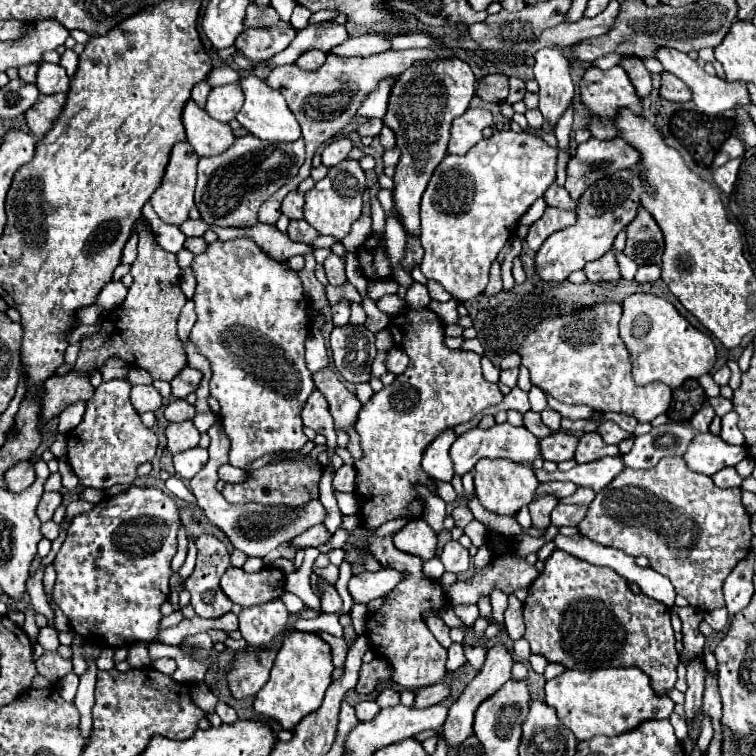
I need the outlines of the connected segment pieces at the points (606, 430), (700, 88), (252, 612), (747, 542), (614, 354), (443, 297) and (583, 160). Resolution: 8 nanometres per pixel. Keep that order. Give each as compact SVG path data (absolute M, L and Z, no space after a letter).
M603 422L597 432L601 434L601 438L603 438L607 444L619 444L619 442L623 442L623 440L627 440L627 438L633 438L631 432L619 428L615 422Z
M661 48L657 50L657 60L665 66L667 72L675 74L677 78L681 78L693 92L693 102L697 104L697 108L703 112L703 114L709 114L709 116L717 116L729 108L735 108L735 106L747 106L749 104L749 92L747 92L747 86L743 82L725 82L721 80L719 76L709 76L701 66L697 66L695 60L691 60L687 54L683 52L677 52L673 48Z
M277 598L273 602L243 608L239 614L239 630L249 646L269 648L279 640L279 636L283 636L287 620L289 612Z
M681 456L665 458L649 470L625 468L613 482L597 492L595 500L589 504L587 516L579 524L579 532L601 546L619 548L629 556L645 556L649 566L667 576L675 592L701 612L725 606L721 592L723 580L731 574L737 562L749 554L753 536L749 514L741 504L741 488L717 488L709 476L689 470Z
M601 302L601 304L595 304L593 308L583 308L583 310L577 312L577 314L569 314L569 316L567 316L567 314L565 314L565 316L549 316L549 318L545 318L545 320L541 320L541 322L535 326L535 330L529 332L529 334L525 336L525 340L521 342L521 346L517 348L517 354L521 356L521 364L523 364L525 368L529 368L533 386L539 386L541 390L549 392L549 394L551 394L553 398L557 398L559 402L565 402L565 404L585 404L585 406L591 406L591 408L597 410L597 412L621 412L621 414L629 414L629 416L637 418L639 422L651 422L655 416L667 412L667 408L669 408L669 404L671 404L671 388L669 388L667 384L663 384L663 382L651 382L651 384L647 384L647 386L637 386L637 384L633 382L633 378L631 378L629 354L627 354L625 344L621 344L621 338L619 338L619 328L617 328L619 320L621 320L621 304L617 304L617 302Z
M431 280L431 282L427 284L427 290L429 290L429 296L431 296L433 300L437 300L437 302L449 302L449 300L451 300L449 292L445 292L445 290L441 288L441 284L437 284L435 280Z
M589 138L579 144L577 154L567 164L567 182L565 188L579 200L585 188L617 170L633 168L641 160L641 152L635 150L621 138L615 140L597 140Z

